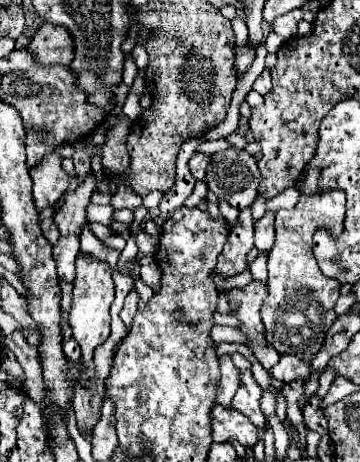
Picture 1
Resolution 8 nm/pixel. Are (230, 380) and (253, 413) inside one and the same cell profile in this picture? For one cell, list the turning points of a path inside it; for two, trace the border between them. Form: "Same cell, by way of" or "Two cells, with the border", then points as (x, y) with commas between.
Two cells, with the border (231, 407), (233, 396), (237, 393), (237, 390), (241, 385), (241, 373)

